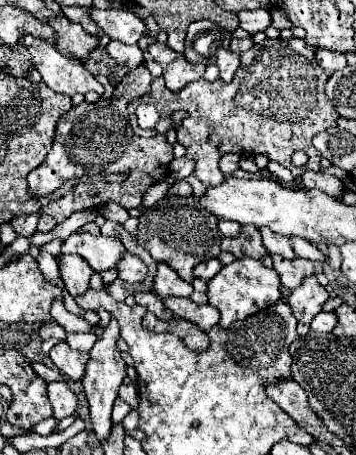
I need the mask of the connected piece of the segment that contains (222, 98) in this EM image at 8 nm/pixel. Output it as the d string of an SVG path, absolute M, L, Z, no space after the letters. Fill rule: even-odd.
M265 38L261 44L255 44L251 50L241 54L241 66L229 84L225 84L221 80L207 82L201 78L197 82L191 82L189 86L185 86L179 92L171 92L165 88L163 78L155 78L151 84L151 90L143 98L133 100L128 105L129 124L137 136L153 138L157 134L155 130L143 130L137 124L135 110L140 104L153 104L161 118L171 116L175 110L189 112L189 118L185 118L177 126L177 140L187 148L187 158L195 158L197 166L195 166L193 176L197 180L201 180L207 188L219 186L223 182L221 170L219 170L219 158L227 152L237 152L241 156L265 154L269 160L279 162L281 166L289 168L293 172L293 176L297 178L297 176L303 176L305 170L313 170L313 172L321 170L319 162L322 160L322 155L311 144L311 140L315 134L319 134L331 126L337 126L337 120L339 120L339 112L333 108L333 104L325 96L327 78L329 78L329 74L315 60L315 48L309 46L305 40L289 38L285 42L277 42L277 38ZM261 50L293 50L293 54L301 54L301 58L305 58L305 62L309 62L309 66L313 66L313 106L309 106L309 110L305 110L305 114L297 114L297 118L269 118L269 114L257 114L257 110L245 110L245 106L241 106L241 102L237 102L237 94L241 94L241 78L245 78L245 74L249 74L249 66L253 66L253 58L257 58L257 54L261 54ZM297 150L303 150L309 156L309 162L303 168L297 168L291 164L291 156Z

